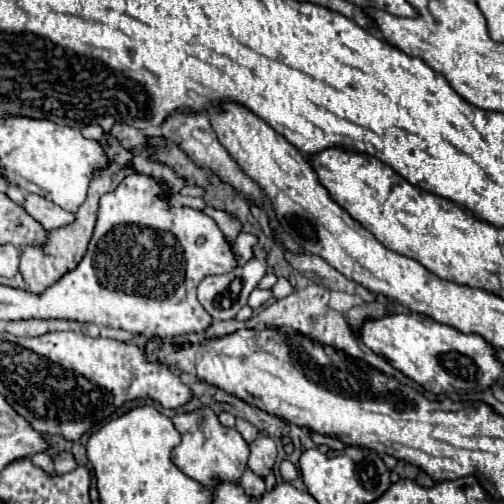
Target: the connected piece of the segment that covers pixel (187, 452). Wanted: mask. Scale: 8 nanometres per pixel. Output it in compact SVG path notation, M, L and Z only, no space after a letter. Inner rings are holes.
M204 407L194 413L182 413L172 419L174 427L178 429L182 443L172 449L172 463L184 471L188 477L194 481L202 483L208 489L214 489L216 485L228 481L228 483L238 483L246 469L248 461L248 443L242 439L242 435L236 429L222 427L218 423L216 413L210 407Z

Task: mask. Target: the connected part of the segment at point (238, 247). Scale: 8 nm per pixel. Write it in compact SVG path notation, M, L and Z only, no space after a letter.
M240 233L236 243L232 245L232 253L238 261L238 265L244 265L246 261L252 259L252 247L256 243L256 237L254 235L248 235L248 233Z

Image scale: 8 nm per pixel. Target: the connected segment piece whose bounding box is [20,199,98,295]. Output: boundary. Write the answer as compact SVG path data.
M86 199L86 203L78 209L76 213L76 221L72 225L66 225L66 227L60 227L56 231L50 231L48 233L48 241L42 245L42 247L26 247L22 251L22 259L20 259L20 273L28 285L28 291L30 293L42 293L44 289L52 287L54 283L60 281L60 277L72 269L78 267L78 263L82 261L86 249L88 249L88 243L92 239L92 231L94 231L94 225L96 225L96 217L98 215L88 215L88 213L94 213L90 211L88 207L94 209L94 205L88 205L90 199Z

